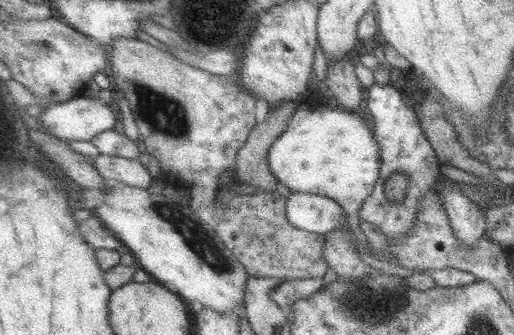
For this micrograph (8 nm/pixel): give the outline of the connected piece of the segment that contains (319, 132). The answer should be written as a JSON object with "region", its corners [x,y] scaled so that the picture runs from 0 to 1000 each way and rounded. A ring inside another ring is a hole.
{"region":[[[634,322],[634,328],[607,328],[591,358],[576,370],[572,388],[553,394],[523,448],[523,487],[533,525],[543,543],[572,573],[621,579],[650,594],[675,642],[681,690],[704,728],[712,722],[696,678],[696,618],[706,591],[722,573],[730,531],[735,525],[737,460],[735,433],[720,397],[720,376],[710,376],[704,343],[677,334],[663,322]]]}

